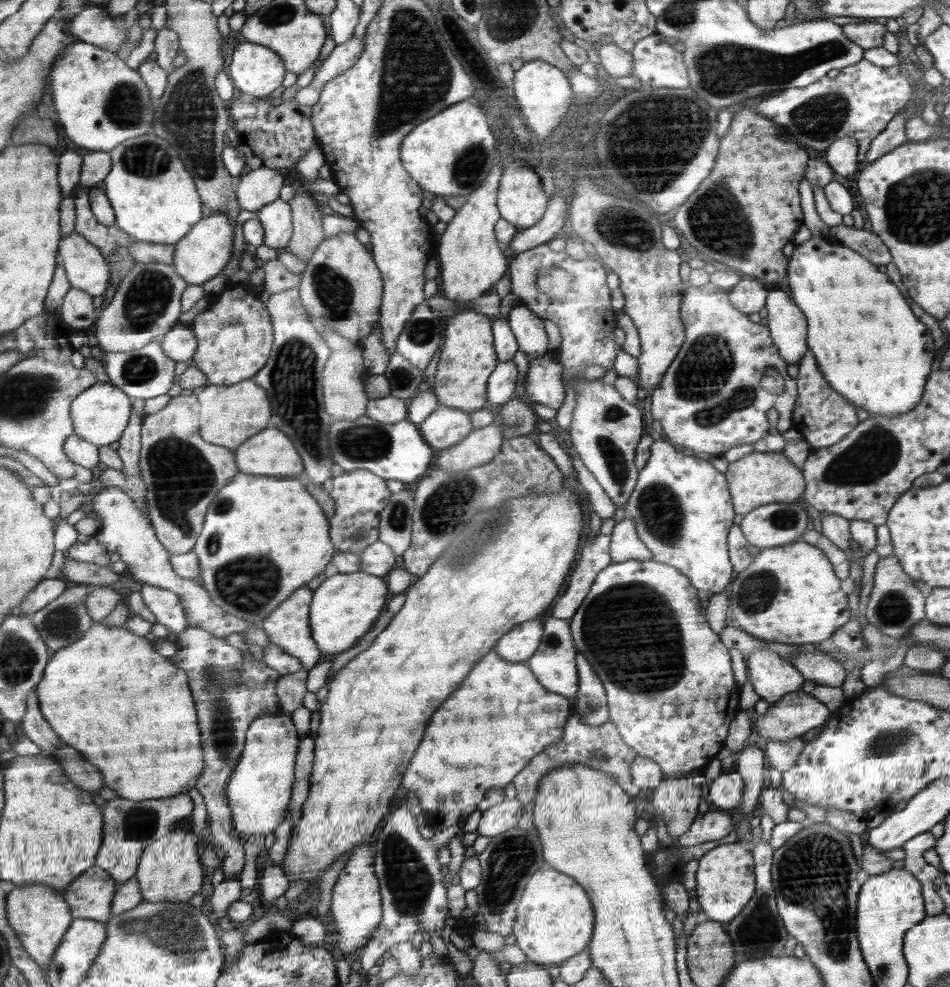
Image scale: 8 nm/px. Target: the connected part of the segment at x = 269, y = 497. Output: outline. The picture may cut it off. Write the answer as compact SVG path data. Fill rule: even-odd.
M240 471L236 477L230 479L228 485L222 488L222 492L218 495L214 504L210 505L210 510L206 519L206 526L198 539L198 544L195 551L200 556L201 566L203 574L200 577L203 586L209 591L209 594L221 607L223 607L229 614L237 615L240 619L245 619L251 624L259 624L266 619L277 609L277 606L282 604L290 597L290 595L296 593L302 586L308 586L314 578L317 578L318 574L321 574L326 566L332 562L332 554L334 554L334 546L328 538L328 520L324 518L324 511L321 508L321 504L317 502L317 499L310 494L307 482L303 478L292 477L280 477L270 475L257 475L246 474L246 472Z

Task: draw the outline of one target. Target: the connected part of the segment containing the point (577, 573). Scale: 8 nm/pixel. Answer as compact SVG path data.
M612 518L602 520L600 532L593 542L586 542L574 571L571 571L570 581L567 583L563 596L554 602L550 616L558 619L572 619L582 601L590 593L592 584L598 574L604 571L613 561L610 557L611 532L616 520Z

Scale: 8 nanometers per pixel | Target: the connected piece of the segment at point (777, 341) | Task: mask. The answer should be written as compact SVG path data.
M772 287L768 309L768 326L773 333L774 345L787 363L796 363L806 356L806 318L784 287Z

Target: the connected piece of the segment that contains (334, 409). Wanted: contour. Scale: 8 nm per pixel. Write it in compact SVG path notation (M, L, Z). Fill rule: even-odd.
M324 333L324 340L329 347L329 360L325 362L324 368L324 398L325 410L334 417L334 422L345 420L356 420L366 415L369 398L364 390L364 381L367 377L364 368L362 351L356 344L346 340L338 333Z

